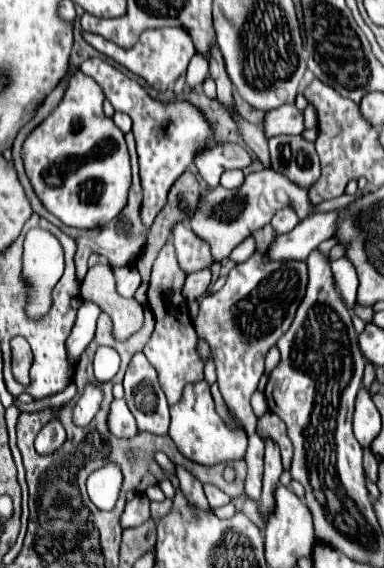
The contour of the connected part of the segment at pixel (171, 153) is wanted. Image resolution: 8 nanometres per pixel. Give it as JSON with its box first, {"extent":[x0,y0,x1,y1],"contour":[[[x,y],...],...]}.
{"extent":[80,58,212,227],"contour":[[[101,58],[86,59],[80,69],[92,77],[100,89],[104,91],[104,97],[112,103],[116,111],[122,111],[132,117],[132,133],[136,139],[136,151],[138,151],[138,163],[140,163],[140,183],[142,183],[142,205],[140,205],[140,219],[144,227],[150,227],[156,213],[164,207],[168,189],[172,183],[188,169],[188,165],[194,163],[194,155],[198,149],[206,147],[212,141],[212,129],[206,123],[204,115],[192,107],[186,101],[174,101],[174,103],[160,103],[130,77],[126,77],[122,71],[114,69],[108,61]]]}

